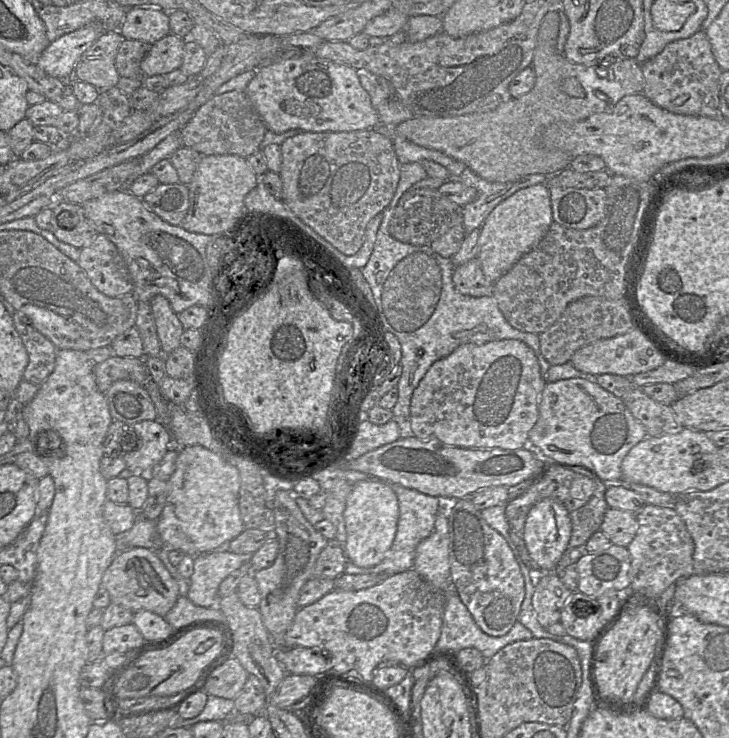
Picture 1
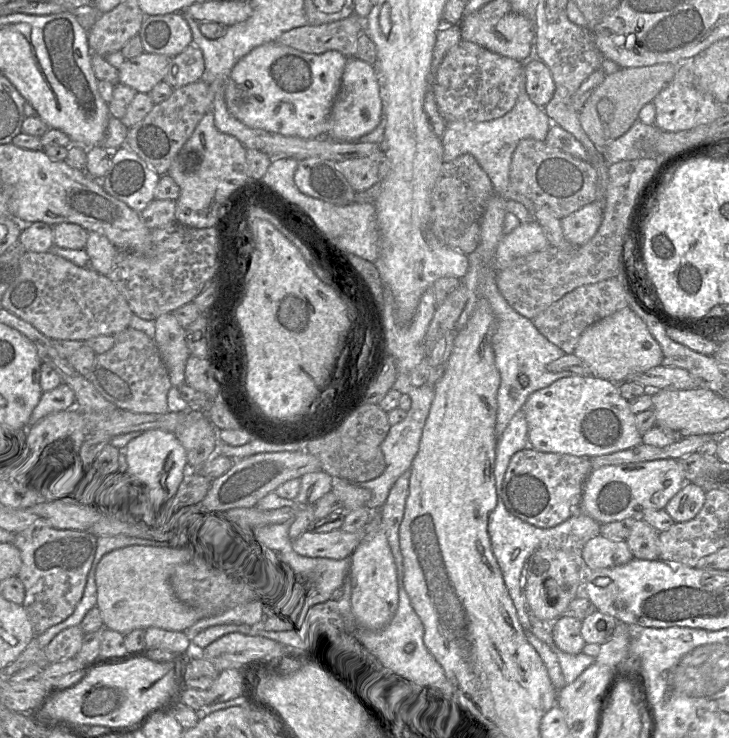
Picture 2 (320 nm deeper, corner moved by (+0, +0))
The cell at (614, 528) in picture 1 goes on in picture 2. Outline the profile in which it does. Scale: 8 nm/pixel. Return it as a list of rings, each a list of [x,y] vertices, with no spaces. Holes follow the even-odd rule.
[[[635,519],[626,539],[633,557],[642,560],[659,559],[659,532],[642,519]]]

